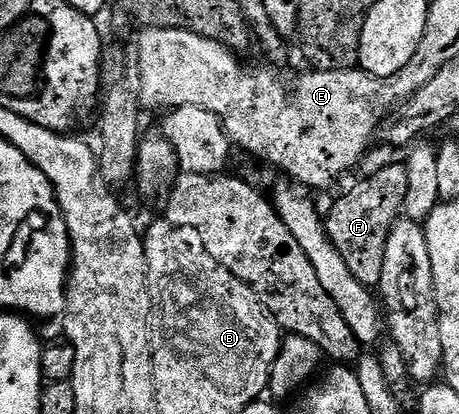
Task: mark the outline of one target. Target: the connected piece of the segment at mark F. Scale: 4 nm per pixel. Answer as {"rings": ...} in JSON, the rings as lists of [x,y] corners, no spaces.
{"rings":[[[406,163],[387,164],[380,172],[372,174],[368,180],[363,180],[360,184],[355,184],[335,205],[331,208],[331,217],[326,217],[327,234],[332,242],[337,246],[337,250],[347,260],[349,270],[362,284],[368,286],[378,286],[383,280],[385,270],[385,258],[387,243],[391,234],[391,228],[401,219],[407,203],[407,191],[409,190],[409,174],[407,173]]]}

